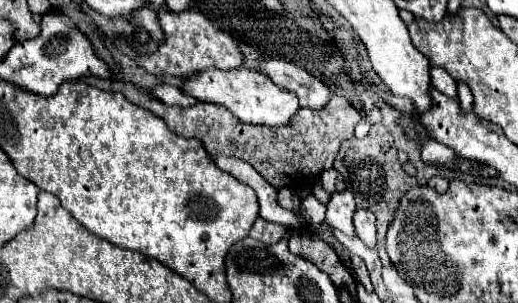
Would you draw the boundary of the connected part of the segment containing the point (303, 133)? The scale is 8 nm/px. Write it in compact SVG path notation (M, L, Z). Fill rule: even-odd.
M84 77L78 81L98 87L102 91L122 93L134 105L144 107L152 111L154 115L158 115L160 119L164 119L172 133L202 139L210 155L238 157L250 163L276 189L284 185L292 185L292 183L302 183L306 181L306 177L318 177L324 171L324 167L332 167L342 141L354 135L354 127L362 119L362 115L344 97L334 95L330 103L326 103L326 107L322 109L302 107L298 115L292 119L292 123L286 127L248 125L248 123L238 121L226 107L214 105L214 103L198 101L194 107L170 107L158 101L150 89L138 87L128 81L104 81L96 77Z

